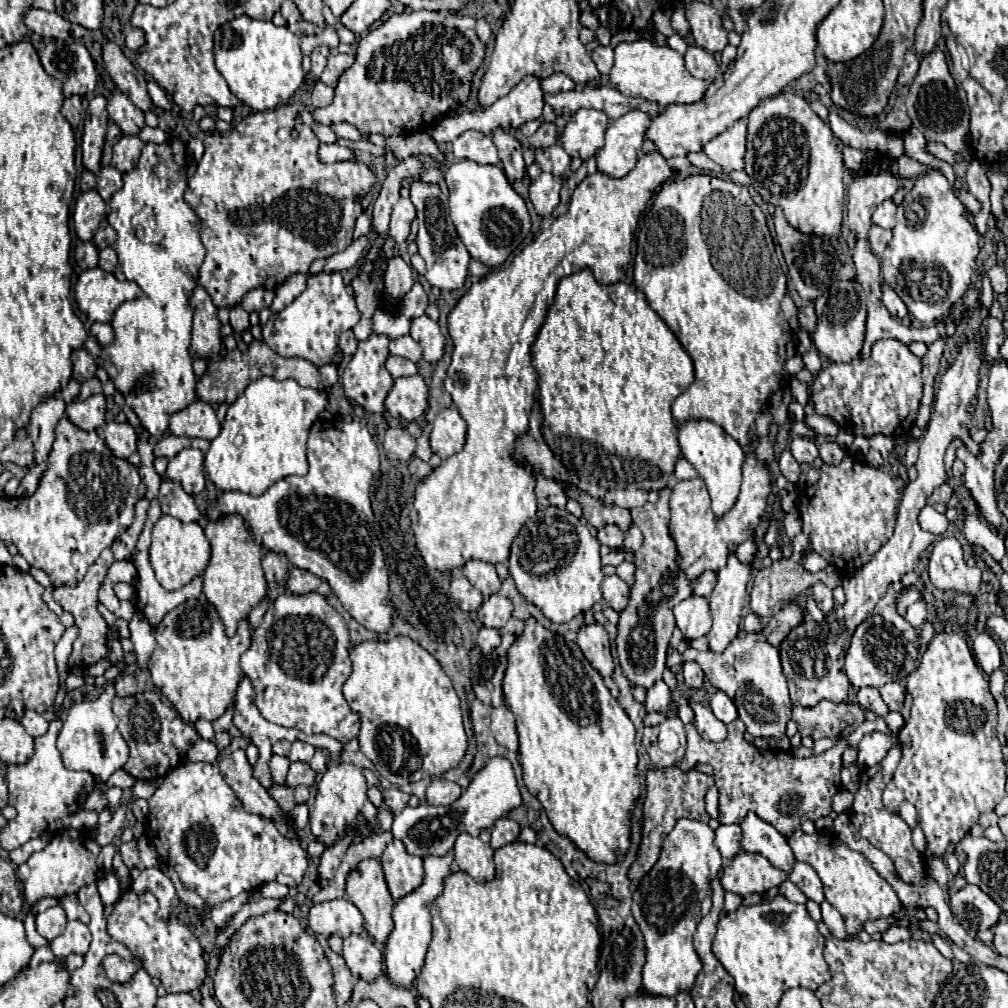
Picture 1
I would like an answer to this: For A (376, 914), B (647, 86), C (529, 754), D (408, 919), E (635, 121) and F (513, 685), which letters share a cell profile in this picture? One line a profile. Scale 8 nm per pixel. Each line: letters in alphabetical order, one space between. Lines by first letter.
A
B
C F
D
E

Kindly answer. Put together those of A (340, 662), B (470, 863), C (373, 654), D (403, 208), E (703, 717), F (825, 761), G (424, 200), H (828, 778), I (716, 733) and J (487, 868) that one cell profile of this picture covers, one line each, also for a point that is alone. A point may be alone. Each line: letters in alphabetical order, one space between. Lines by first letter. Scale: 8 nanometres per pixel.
A
B J
C
D
E I
F H
G

